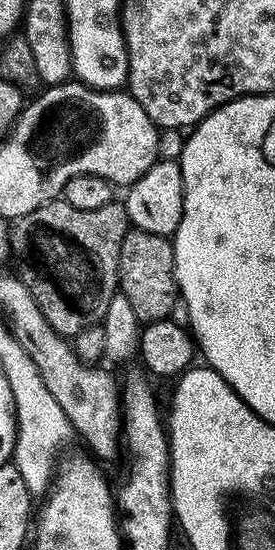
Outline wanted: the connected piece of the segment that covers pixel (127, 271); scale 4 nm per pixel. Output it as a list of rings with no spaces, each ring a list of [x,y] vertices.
[[[131,228],[120,247],[117,266],[120,292],[127,297],[132,305],[132,310],[135,311],[136,319],[139,323],[164,321],[173,314],[170,312],[173,311],[174,304],[179,304],[180,294],[178,280],[174,277],[174,243],[171,238],[152,235],[148,231]]]

